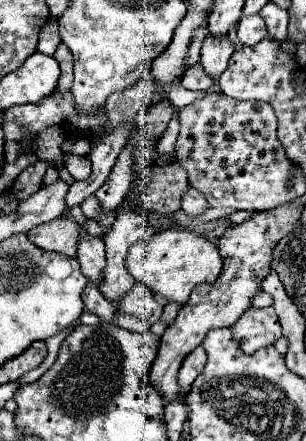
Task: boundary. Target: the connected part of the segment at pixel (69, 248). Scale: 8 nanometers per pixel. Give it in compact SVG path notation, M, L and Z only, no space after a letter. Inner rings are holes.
M61 216L57 220L35 226L33 230L27 232L27 238L43 250L75 256L79 244L79 224L69 216Z

